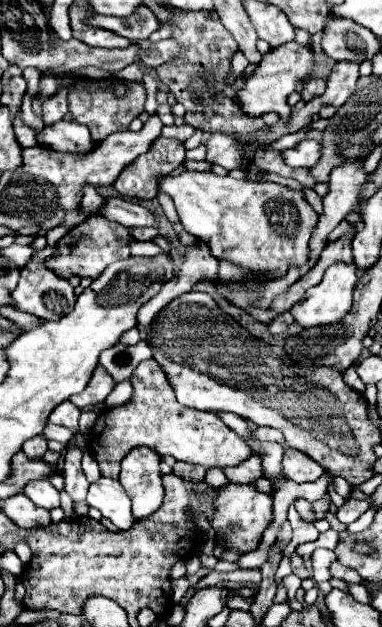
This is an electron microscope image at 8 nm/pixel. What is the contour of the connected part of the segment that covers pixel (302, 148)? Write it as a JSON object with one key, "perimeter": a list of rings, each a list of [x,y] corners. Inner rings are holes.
{"perimeter":[[[301,141],[293,149],[283,151],[283,159],[291,167],[315,167],[321,159],[321,143],[317,141]]]}

